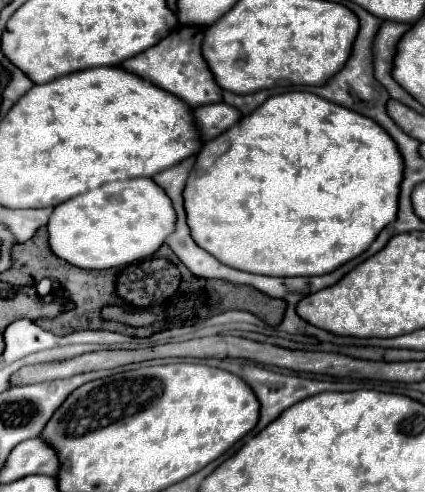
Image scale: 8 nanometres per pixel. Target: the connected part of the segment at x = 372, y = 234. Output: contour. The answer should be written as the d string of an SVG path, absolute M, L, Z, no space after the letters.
M290 91L282 95L274 95L264 101L254 113L242 117L230 131L224 131L220 137L206 141L202 151L196 157L196 165L188 177L188 185L184 189L184 207L188 213L188 225L192 229L192 237L202 249L208 249L220 263L228 267L236 267L240 271L256 273L256 275L274 275L274 277L298 277L298 275L326 275L348 263L350 259L364 253L378 237L378 233L396 221L398 213L398 193L400 181L404 179L404 159L398 153L398 145L392 141L376 121L350 111L342 105L326 101L308 91Z

